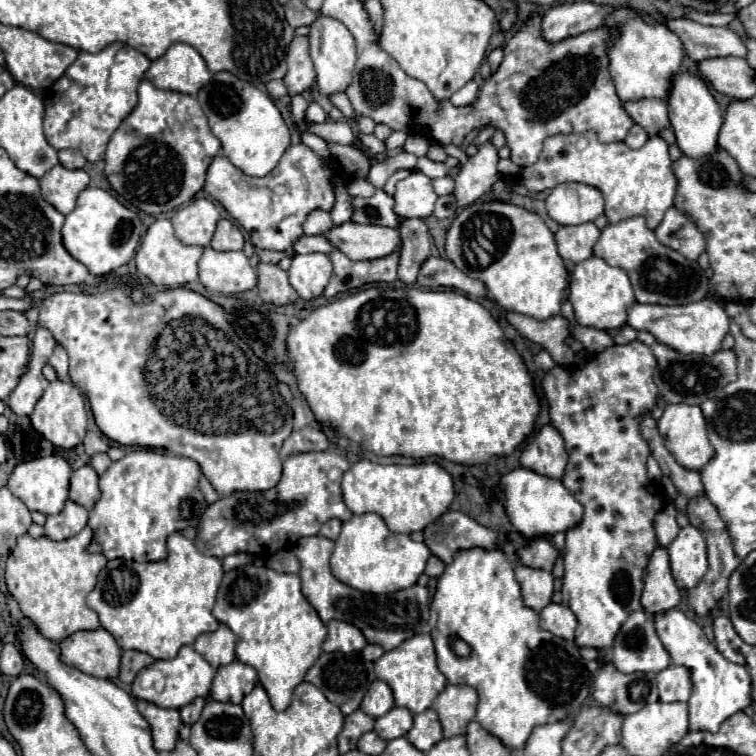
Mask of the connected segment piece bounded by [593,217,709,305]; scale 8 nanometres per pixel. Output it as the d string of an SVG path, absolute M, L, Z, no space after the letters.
M643 217L623 219L609 223L601 229L601 237L593 247L593 255L601 257L613 267L625 269L631 279L635 299L639 303L661 303L661 305L685 305L701 301L709 295L709 281L697 261L685 259L681 253L661 245L651 229L647 229Z

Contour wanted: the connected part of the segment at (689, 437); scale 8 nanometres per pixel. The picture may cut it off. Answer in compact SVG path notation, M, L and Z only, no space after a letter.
M677 403L677 405L667 405L663 417L657 423L659 433L665 441L667 451L675 457L675 461L681 467L687 467L691 471L701 471L703 465L715 455L713 445L707 439L707 427L705 427L705 417L701 413L701 409L697 405L685 405L685 403Z

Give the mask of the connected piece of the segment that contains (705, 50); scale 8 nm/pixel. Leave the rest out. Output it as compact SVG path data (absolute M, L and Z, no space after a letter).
M661 13L649 15L651 21L665 21L673 33L679 35L687 55L693 61L705 61L713 57L745 57L745 43L737 33L727 27L701 25L691 19L665 19Z

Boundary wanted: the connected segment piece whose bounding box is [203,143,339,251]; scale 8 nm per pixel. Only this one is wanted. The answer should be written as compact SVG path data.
M291 145L277 167L265 177L249 177L239 171L227 157L217 155L209 169L203 191L217 199L227 213L249 233L257 249L291 251L303 235L303 221L313 209L331 211L335 203L333 177L339 177L333 163L321 159L307 145Z

